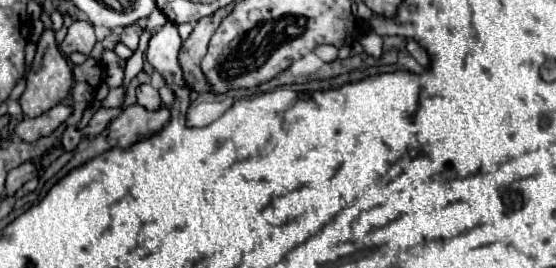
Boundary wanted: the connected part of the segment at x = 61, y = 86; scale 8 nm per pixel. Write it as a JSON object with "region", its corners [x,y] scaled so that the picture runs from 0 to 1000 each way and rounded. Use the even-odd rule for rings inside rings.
{"region":[[[83,108],[68,153],[68,183],[58,228],[58,250],[47,280],[47,332],[36,362],[36,392],[43,429],[72,429],[76,414],[86,414],[90,399],[104,392],[112,369],[119,369],[122,340],[129,325],[129,265],[122,228],[115,220],[115,205],[108,198],[101,146],[97,146],[97,116]]]}

